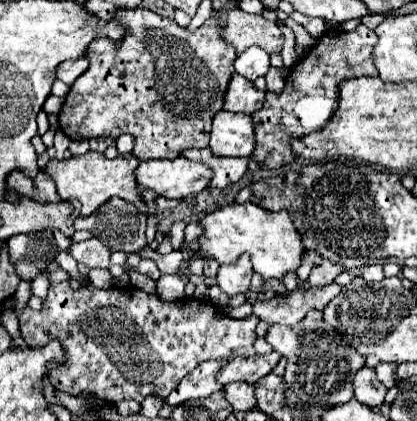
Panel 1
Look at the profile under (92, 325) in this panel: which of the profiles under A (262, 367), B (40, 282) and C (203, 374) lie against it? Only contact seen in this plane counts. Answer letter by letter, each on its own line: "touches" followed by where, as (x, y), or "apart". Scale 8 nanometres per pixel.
A: touches (239, 356)
B: touches (47, 291)
C: touches (191, 371)

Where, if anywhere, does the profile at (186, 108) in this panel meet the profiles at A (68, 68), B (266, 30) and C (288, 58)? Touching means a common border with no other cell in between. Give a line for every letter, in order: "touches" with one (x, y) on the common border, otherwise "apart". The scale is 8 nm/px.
A: touches (82, 72)
B: touches (222, 35)
C: apart

